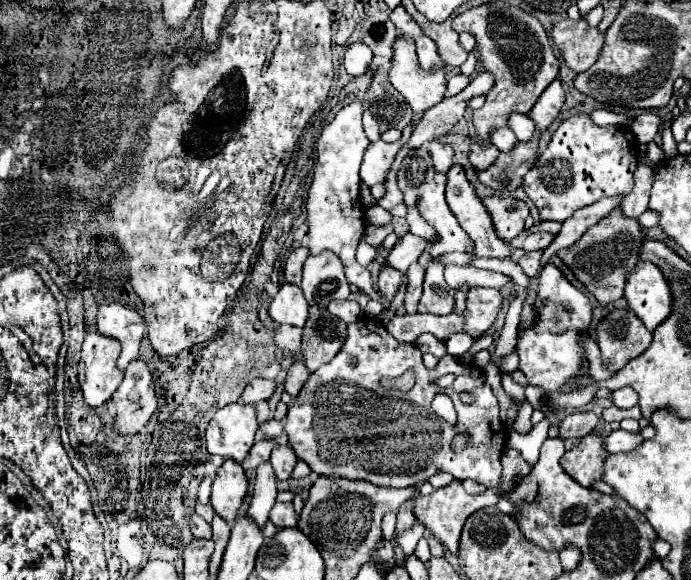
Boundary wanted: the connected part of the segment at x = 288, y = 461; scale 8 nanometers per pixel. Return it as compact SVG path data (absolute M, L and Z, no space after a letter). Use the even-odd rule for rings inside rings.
M278 445L274 451L272 451L272 457L270 457L270 463L274 467L274 473L280 481L284 479L290 479L292 475L292 469L296 465L296 455L294 451L290 449L290 445Z

